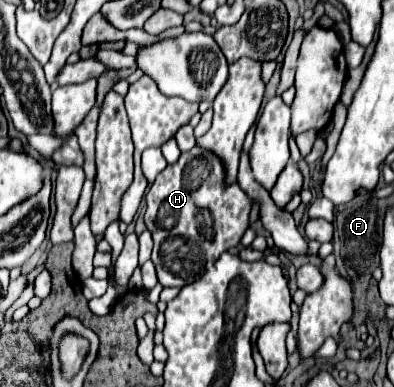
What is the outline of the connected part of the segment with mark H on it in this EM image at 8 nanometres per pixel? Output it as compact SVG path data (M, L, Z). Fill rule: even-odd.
M194 145L190 151L184 151L174 165L168 165L152 183L146 193L146 227L152 233L154 249L152 249L152 263L158 273L158 283L164 287L184 287L194 283L204 275L204 269L212 265L224 251L234 249L240 245L244 231L250 227L250 211L252 199L238 183L226 181L226 167L224 161L204 149Z

